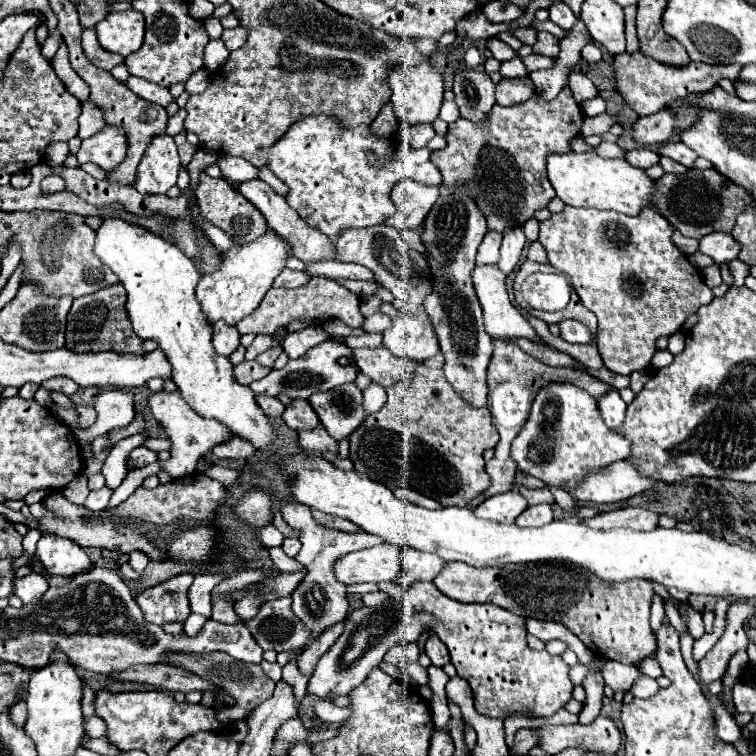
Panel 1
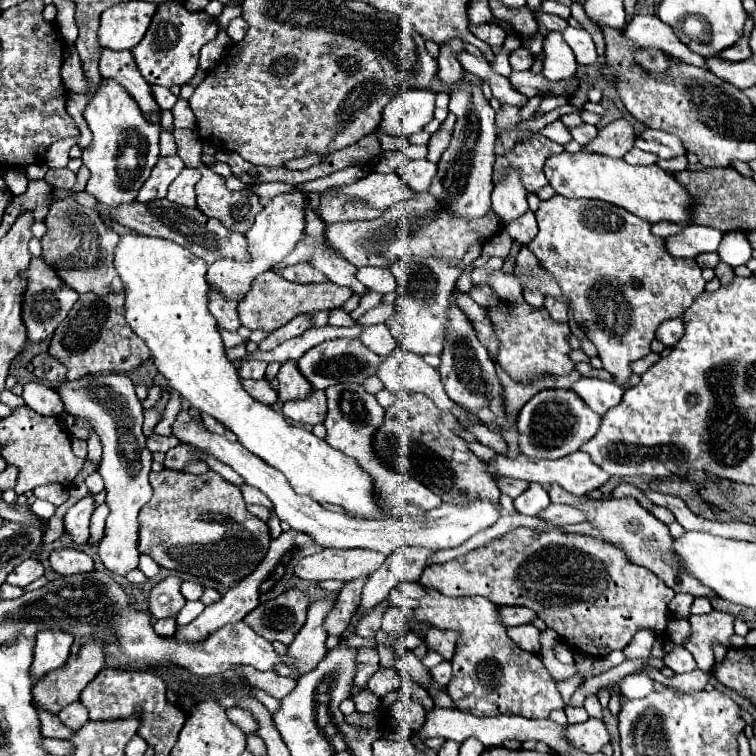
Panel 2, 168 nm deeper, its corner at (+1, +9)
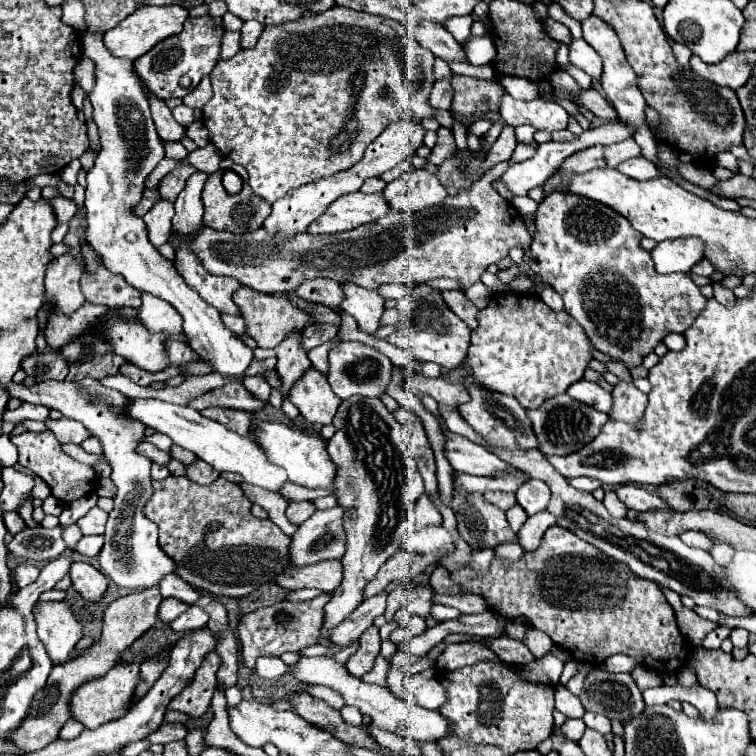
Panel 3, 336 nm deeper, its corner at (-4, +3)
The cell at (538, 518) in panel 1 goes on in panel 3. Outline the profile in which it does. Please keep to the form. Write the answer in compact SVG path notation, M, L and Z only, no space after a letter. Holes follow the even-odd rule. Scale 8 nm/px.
M528 479L526 483L520 485L520 489L516 491L518 497L518 505L528 513L534 515L538 511L544 511L548 507L550 501L550 489L544 481L538 479Z

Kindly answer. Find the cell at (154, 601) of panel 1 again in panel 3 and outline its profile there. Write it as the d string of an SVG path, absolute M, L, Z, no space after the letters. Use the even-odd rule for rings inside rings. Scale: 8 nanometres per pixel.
M164 599L162 603L160 603L160 609L158 609L158 617L164 621L164 623L170 623L170 621L174 621L176 617L180 617L184 611L188 609L188 605L186 603L182 603L182 601L178 601L178 599Z

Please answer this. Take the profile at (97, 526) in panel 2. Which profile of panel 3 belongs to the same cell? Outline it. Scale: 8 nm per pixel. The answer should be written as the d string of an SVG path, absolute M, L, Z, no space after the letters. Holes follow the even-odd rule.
M102 535L82 537L82 541L76 545L76 551L80 555L86 555L86 557L96 557L100 553L100 549L102 549L102 541L104 541Z

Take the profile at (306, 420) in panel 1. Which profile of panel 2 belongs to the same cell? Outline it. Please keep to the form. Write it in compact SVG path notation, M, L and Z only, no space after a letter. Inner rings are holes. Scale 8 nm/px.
M289 359L281 365L279 369L279 399L285 403L289 399L303 399L311 393L311 387L309 387L309 381L301 375L301 371L297 371L297 361Z

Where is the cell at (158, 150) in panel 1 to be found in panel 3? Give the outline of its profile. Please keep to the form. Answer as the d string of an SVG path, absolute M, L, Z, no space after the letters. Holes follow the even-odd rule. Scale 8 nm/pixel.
M168 199L156 201L154 207L142 217L148 225L148 237L154 247L166 243L166 237L170 237L172 217L174 217L174 203Z

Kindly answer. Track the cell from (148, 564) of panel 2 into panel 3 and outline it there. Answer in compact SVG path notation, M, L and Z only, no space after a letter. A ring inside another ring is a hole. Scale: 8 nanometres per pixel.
M174 573L162 577L160 583L158 583L158 587L160 587L162 597L176 597L176 599L188 603L188 605L192 605L192 603L200 597L200 593L198 593L194 587L186 585L186 583L184 583L178 575L174 575Z

